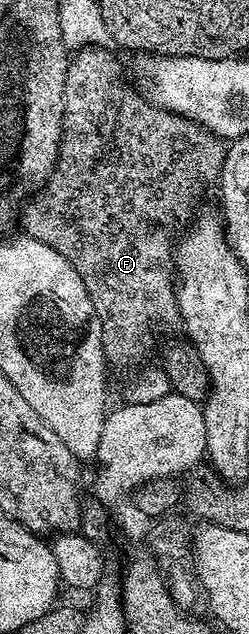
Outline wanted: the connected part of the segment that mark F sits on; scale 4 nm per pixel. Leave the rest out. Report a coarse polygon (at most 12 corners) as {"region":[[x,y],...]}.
{"region":[[69,57],[24,235],[79,274],[110,365],[178,323],[175,237],[221,137]]}

